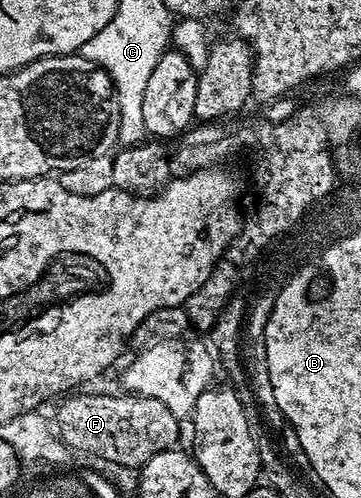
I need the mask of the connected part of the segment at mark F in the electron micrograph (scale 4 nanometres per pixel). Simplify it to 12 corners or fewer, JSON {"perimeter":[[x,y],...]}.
{"perimeter":[[66,395],[66,449],[140,470],[178,447],[182,421],[159,398]]}

